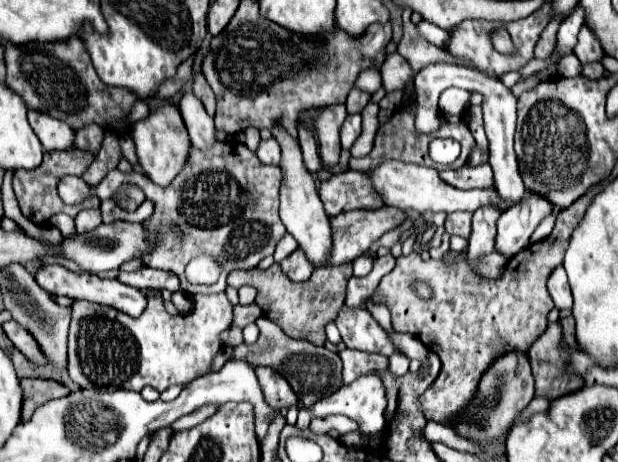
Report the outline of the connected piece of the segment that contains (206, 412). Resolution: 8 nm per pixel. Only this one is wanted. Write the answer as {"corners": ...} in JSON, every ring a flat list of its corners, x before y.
{"corners":[[202,406,202,408,198,408,198,410,194,410,192,414,182,416,182,418,178,418,176,422,172,422,172,426,170,426,170,428,172,428,174,432,194,428,194,426,198,426,200,422,204,422,206,418,210,418,216,410,218,410,218,406]]}

